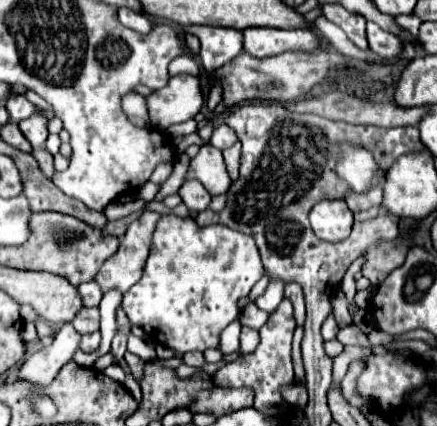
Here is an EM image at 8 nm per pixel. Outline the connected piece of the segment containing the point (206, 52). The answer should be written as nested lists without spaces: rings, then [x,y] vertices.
[[[187,26],[183,28],[189,34],[195,34],[201,42],[199,62],[207,72],[221,68],[231,62],[241,50],[241,32],[235,28],[219,28],[219,26]]]

